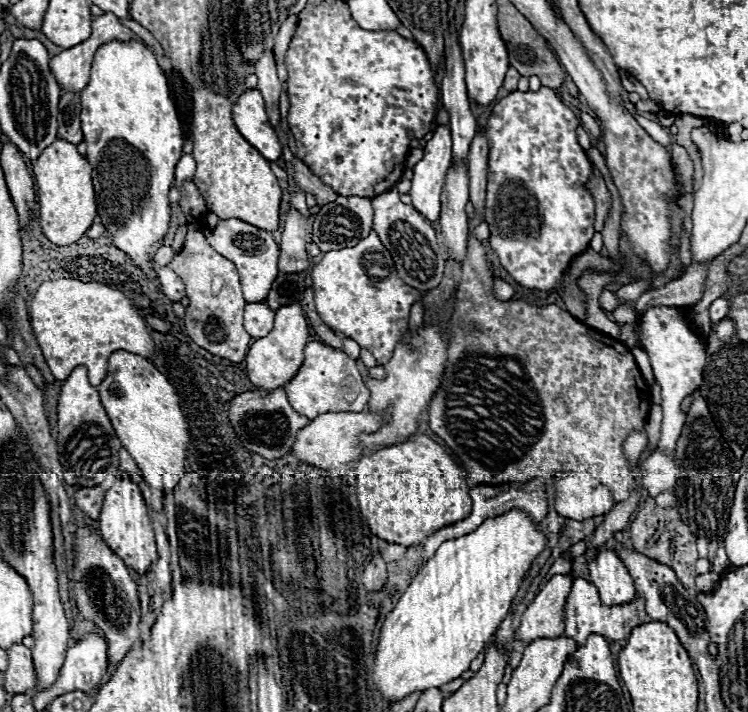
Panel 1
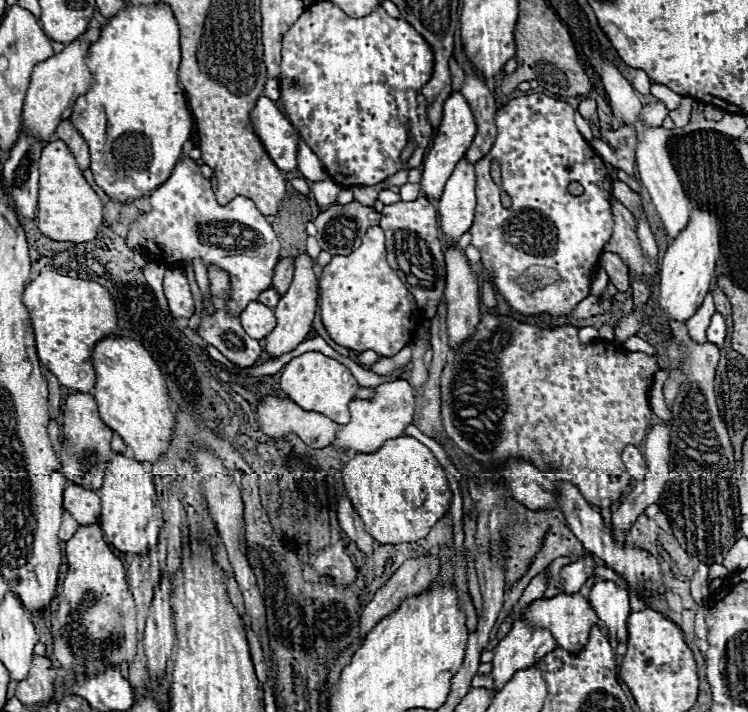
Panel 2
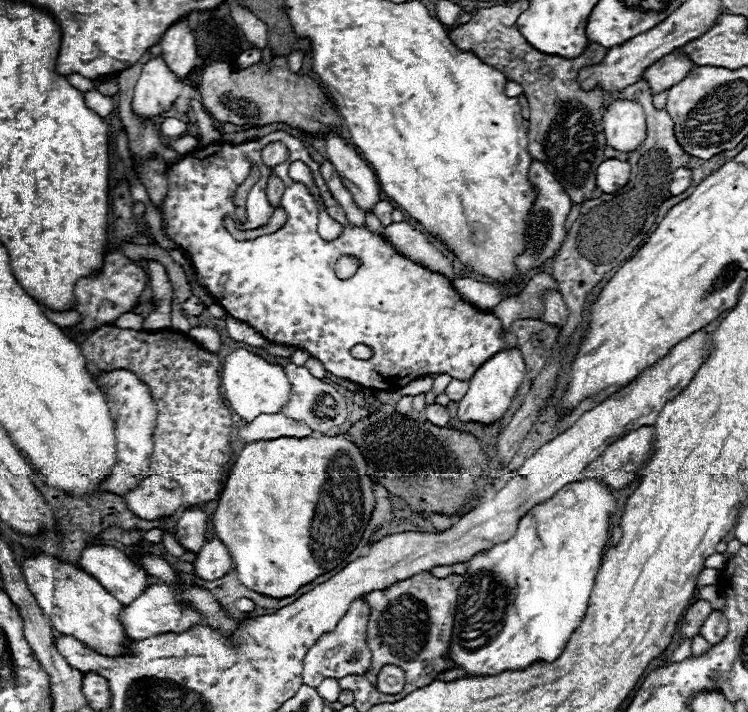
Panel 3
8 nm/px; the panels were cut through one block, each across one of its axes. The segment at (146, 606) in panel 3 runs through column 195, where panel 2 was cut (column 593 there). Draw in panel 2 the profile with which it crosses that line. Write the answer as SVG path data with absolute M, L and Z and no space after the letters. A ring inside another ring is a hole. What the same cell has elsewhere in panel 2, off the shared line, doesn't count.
M574 592L574 594L558 594L554 598L542 598L542 600L536 600L528 612L522 616L526 622L534 624L536 628L542 626L542 628L548 628L552 632L552 636L556 638L558 646L564 648L564 650L570 650L570 652L580 652L586 642L588 642L588 632L590 628L596 624L604 630L604 622L596 616L596 612L592 610L588 598L584 598L582 594Z

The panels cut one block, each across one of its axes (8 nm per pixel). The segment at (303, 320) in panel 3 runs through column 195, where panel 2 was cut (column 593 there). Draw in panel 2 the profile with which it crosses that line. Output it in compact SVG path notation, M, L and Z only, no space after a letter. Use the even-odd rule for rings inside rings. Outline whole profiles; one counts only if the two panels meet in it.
M544 94L518 96L496 112L498 138L492 150L474 164L478 180L478 206L474 224L470 228L472 244L480 250L482 264L490 272L498 292L520 314L570 314L586 296L590 296L592 274L598 264L598 256L612 232L612 180L602 158L578 132L574 114L576 110L570 104L558 102ZM492 162L500 164L500 184L490 176ZM570 182L580 182L584 186L584 194L572 196L568 192ZM502 192L512 198L510 208L502 206Z

